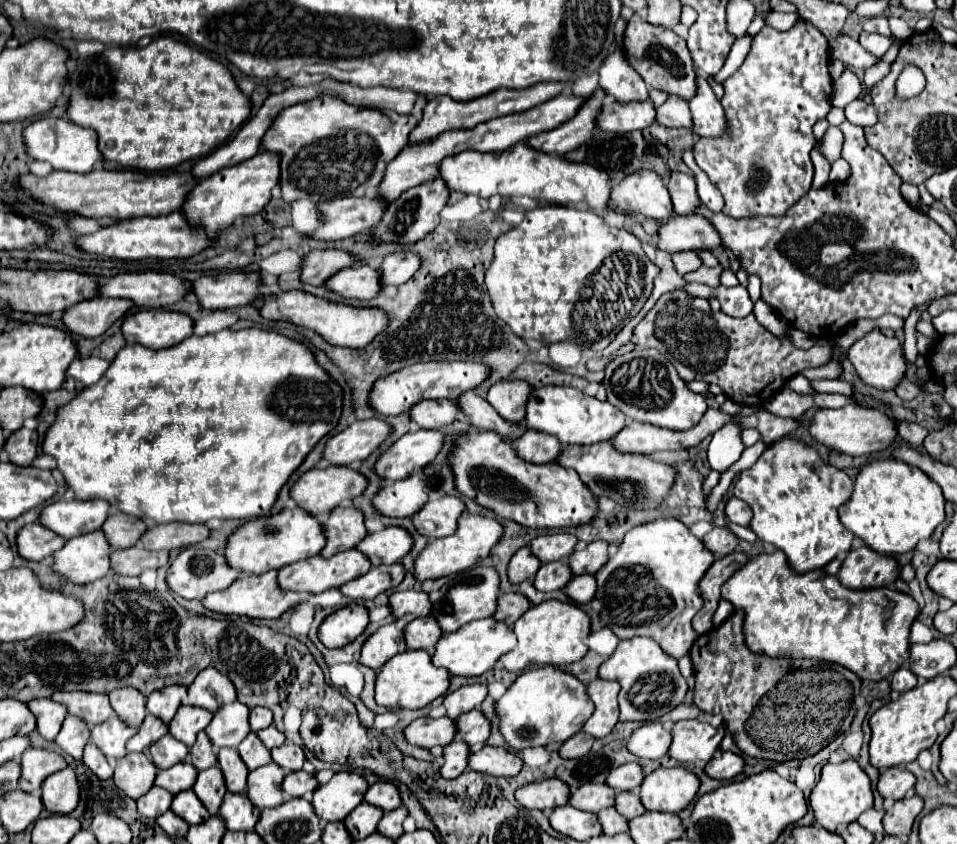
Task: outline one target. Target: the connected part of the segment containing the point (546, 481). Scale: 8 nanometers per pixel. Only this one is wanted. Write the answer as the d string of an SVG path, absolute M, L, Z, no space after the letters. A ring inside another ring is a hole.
M474 430L466 436L462 436L456 442L456 448L450 454L450 466L456 474L456 490L468 498L474 498L478 504L494 510L500 518L514 520L528 528L566 528L566 526L578 526L590 522L590 518L596 514L596 498L592 492L580 482L578 474L574 470L562 468L556 462L548 464L530 464L522 462L518 454L514 454L510 442L504 442L494 432L480 432Z

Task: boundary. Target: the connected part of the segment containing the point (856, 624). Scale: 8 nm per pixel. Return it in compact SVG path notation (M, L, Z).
M782 550L752 558L742 570L722 584L722 598L732 602L736 610L744 610L744 632L750 650L762 650L772 658L814 658L836 662L854 670L862 680L872 682L888 678L908 662L910 626L918 618L920 610L912 596L888 586L850 590L844 588L836 576L828 576L824 570L798 574L788 566Z

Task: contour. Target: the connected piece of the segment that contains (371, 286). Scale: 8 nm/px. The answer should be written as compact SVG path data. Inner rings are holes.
M366 264L344 268L338 274L334 274L326 284L336 294L358 300L372 300L384 292L382 286L378 286L378 268Z

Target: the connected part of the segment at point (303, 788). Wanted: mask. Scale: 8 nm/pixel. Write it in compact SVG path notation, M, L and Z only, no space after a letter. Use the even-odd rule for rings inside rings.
M304 770L286 774L286 778L282 782L282 790L288 796L292 796L292 798L300 798L300 796L312 794L318 786L320 786L320 782L316 780L316 776L310 774L310 772L304 772Z

